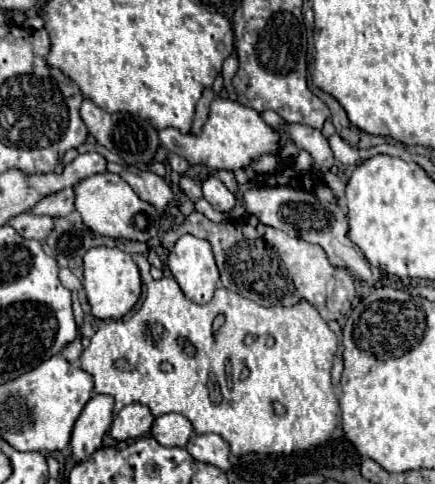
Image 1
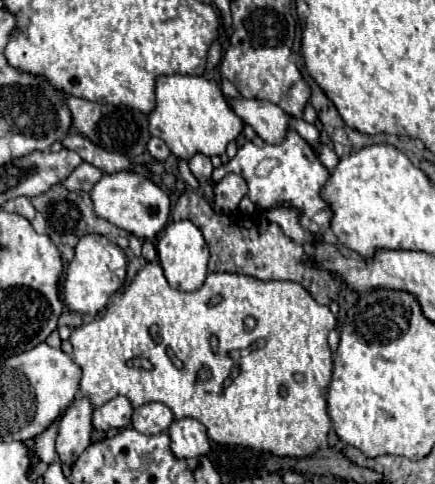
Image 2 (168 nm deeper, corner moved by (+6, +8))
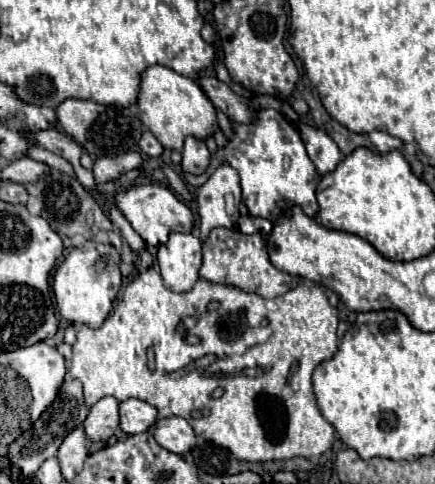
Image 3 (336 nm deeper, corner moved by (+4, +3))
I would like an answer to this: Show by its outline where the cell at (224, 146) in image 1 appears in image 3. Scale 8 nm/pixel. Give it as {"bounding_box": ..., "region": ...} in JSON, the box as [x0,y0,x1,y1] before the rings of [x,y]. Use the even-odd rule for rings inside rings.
{"bounding_box":[137,65,215,149],"region":[[[151,65],[141,73],[141,89],[137,95],[141,123],[159,139],[167,149],[181,149],[183,137],[195,133],[195,137],[207,137],[215,133],[215,107],[197,85],[195,79],[183,77],[165,65]]]}

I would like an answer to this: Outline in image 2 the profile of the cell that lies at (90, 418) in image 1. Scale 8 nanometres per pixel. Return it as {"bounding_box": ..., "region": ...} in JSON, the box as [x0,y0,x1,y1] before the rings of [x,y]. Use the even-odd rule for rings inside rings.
{"bounding_box":[57,396,93,464],"region":[[[87,396],[75,398],[75,402],[69,406],[65,416],[59,424],[59,436],[57,436],[57,454],[61,462],[73,464],[77,456],[91,444],[91,432],[93,432],[93,404]]]}

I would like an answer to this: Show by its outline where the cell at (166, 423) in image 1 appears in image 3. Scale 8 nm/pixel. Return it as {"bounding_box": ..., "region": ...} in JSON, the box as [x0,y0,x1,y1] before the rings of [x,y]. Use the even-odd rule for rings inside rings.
{"bounding_box":[119,399,157,435],"region":[[[127,399],[119,403],[119,415],[121,415],[119,427],[127,435],[135,435],[135,433],[149,431],[151,425],[155,425],[157,409],[153,405],[147,405],[145,401]]]}

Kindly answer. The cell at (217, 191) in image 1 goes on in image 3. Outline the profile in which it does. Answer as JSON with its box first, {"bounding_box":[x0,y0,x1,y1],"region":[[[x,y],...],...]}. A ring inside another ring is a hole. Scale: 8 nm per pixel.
{"bounding_box":[181,135,209,173],"region":[[[189,135],[183,145],[181,167],[187,169],[189,173],[203,173],[207,169],[207,157],[209,157],[209,149],[205,141]]]}

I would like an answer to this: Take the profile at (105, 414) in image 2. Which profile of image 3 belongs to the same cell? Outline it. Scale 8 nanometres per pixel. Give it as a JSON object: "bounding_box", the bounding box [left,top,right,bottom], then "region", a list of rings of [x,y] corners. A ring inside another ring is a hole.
{"bounding_box":[83,397,119,443],"region":[[[113,397],[99,399],[91,407],[83,423],[85,437],[87,441],[93,443],[105,443],[115,433],[117,427],[119,427],[119,403]]]}

